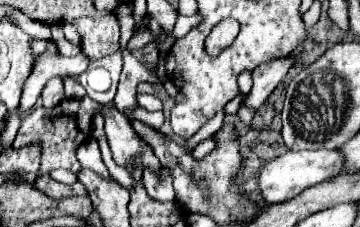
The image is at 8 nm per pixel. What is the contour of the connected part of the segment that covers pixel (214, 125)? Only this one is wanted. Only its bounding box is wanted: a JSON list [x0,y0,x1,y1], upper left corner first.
[186,110,226,150]

